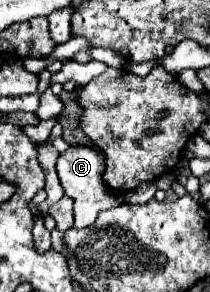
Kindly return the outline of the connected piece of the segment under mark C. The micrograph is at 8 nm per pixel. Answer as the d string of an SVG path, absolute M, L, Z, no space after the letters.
M75 145L59 155L57 175L59 175L65 195L75 201L75 229L83 229L83 227L91 225L97 219L99 211L117 207L125 201L121 193L113 193L109 189L109 185L103 179L103 173L105 173L105 155L101 151L97 151L95 147Z

